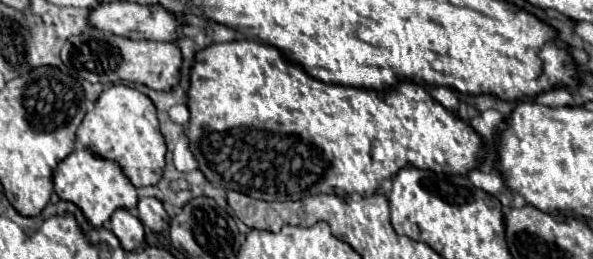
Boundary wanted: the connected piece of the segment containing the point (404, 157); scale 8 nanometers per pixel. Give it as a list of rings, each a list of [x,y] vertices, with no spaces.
[[[240,39],[240,41],[230,41],[230,43],[214,43],[202,51],[196,53],[196,61],[192,67],[192,77],[190,77],[190,93],[188,93],[188,107],[190,107],[190,123],[186,127],[186,135],[190,139],[190,149],[198,159],[198,165],[202,169],[202,173],[206,175],[208,181],[216,181],[218,185],[238,191],[238,193],[246,193],[254,199],[262,199],[262,201],[298,201],[304,197],[314,197],[320,193],[328,193],[328,195],[338,195],[338,197],[346,197],[352,193],[370,197],[376,193],[378,189],[378,177],[380,177],[380,185],[384,179],[392,179],[400,169],[404,169],[408,163],[410,167],[418,167],[418,169],[430,169],[436,173],[446,173],[446,175],[468,175],[472,169],[478,169],[482,159],[488,155],[488,149],[484,147],[480,135],[472,129],[472,125],[460,117],[456,117],[454,113],[450,113],[446,107],[442,107],[438,101],[432,99],[430,91],[426,91],[422,85],[414,85],[414,83],[398,83],[394,89],[388,91],[388,95],[382,91],[374,91],[374,89],[356,89],[356,87],[346,87],[346,85],[332,85],[332,83],[324,83],[318,81],[314,77],[310,77],[300,65],[292,63],[288,59],[284,59],[282,51],[278,47],[254,41],[254,39]]]

